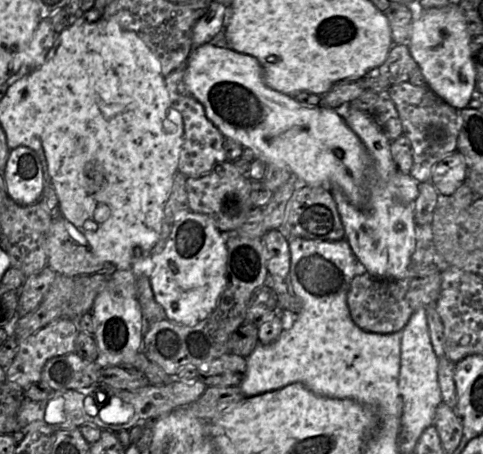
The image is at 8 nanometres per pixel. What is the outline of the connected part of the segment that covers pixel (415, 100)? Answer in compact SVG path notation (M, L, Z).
M408 81L390 86L387 95L399 113L402 135L407 137L412 147L413 164L410 175L419 183L430 181L436 163L457 151L460 131L459 110L438 97L429 87L415 86Z

